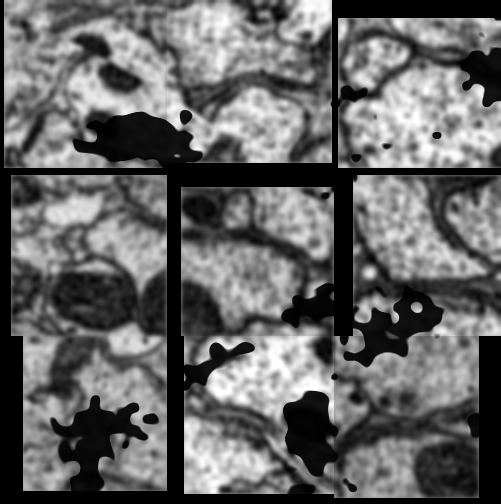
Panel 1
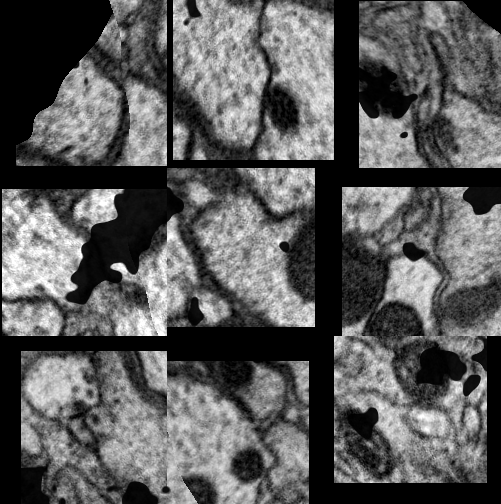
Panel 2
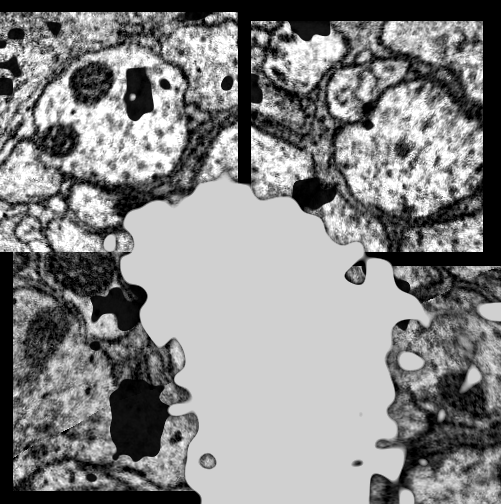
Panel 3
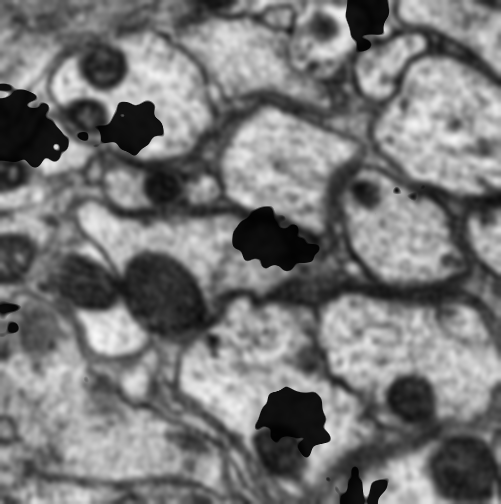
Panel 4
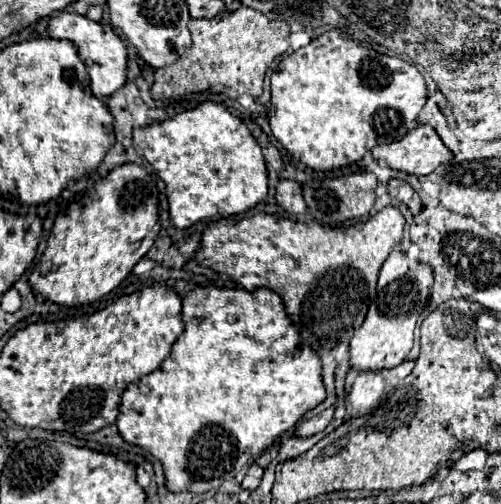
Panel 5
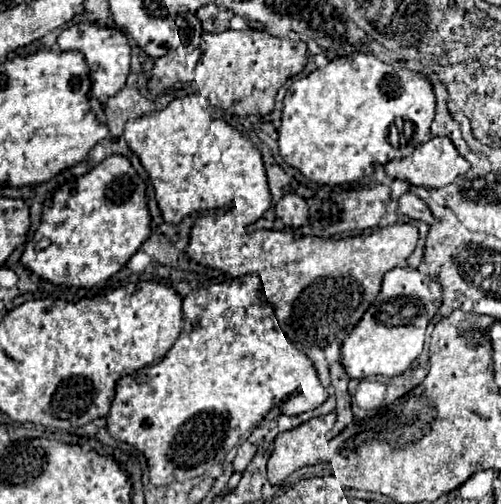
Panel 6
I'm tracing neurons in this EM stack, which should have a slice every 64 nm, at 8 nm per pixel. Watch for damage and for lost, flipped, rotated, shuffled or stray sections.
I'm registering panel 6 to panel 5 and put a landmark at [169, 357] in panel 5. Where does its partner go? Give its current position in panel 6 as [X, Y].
[170, 351]

